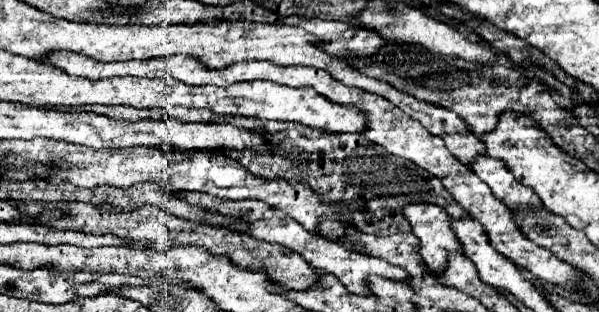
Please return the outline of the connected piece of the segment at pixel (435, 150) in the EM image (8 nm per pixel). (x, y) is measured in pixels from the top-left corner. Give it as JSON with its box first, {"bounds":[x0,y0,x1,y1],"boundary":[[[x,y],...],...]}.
{"bounds":[40,52,578,288],"boundary":[[[56,52],[56,54],[48,54],[48,58],[40,58],[40,62],[56,66],[60,70],[64,70],[70,76],[82,76],[88,80],[102,80],[102,78],[112,78],[112,76],[136,76],[136,78],[160,78],[160,80],[168,80],[174,78],[178,82],[184,82],[188,86],[202,86],[202,84],[214,84],[214,86],[230,86],[234,82],[250,82],[250,80],[268,80],[268,82],[276,82],[276,84],[284,84],[284,86],[310,86],[314,88],[318,94],[326,96],[330,102],[340,104],[340,106],[356,106],[360,112],[366,114],[366,138],[374,144],[384,146],[390,154],[406,158],[410,162],[414,162],[416,166],[428,170],[432,176],[442,180],[442,186],[450,192],[450,196],[474,218],[482,224],[490,244],[504,254],[508,260],[512,260],[516,266],[530,270],[536,278],[544,280],[544,282],[552,282],[558,284],[562,288],[576,288],[578,280],[576,280],[576,270],[562,262],[558,256],[554,256],[550,250],[536,246],[532,240],[524,238],[524,234],[518,230],[512,212],[506,208],[506,204],[502,204],[498,198],[492,196],[488,184],[484,184],[468,166],[464,166],[462,162],[458,162],[446,148],[444,142],[432,134],[428,134],[428,130],[424,130],[424,126],[420,126],[420,122],[408,118],[408,114],[404,114],[400,108],[392,106],[392,102],[388,102],[386,98],[380,98],[376,94],[364,92],[364,90],[356,90],[356,88],[348,88],[340,82],[336,82],[328,72],[324,70],[316,70],[316,68],[304,68],[304,66],[276,66],[274,62],[236,62],[232,66],[214,70],[214,68],[206,68],[202,66],[202,62],[196,56],[170,56],[170,58],[154,58],[154,60],[126,60],[126,62],[98,62],[94,58],[88,58],[84,54],[68,54],[68,52]]]}

